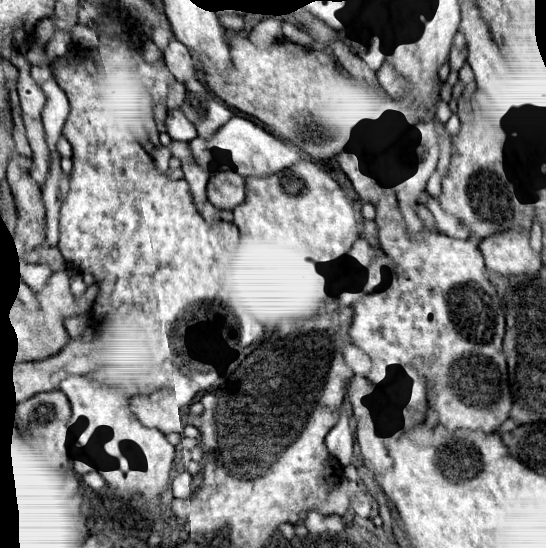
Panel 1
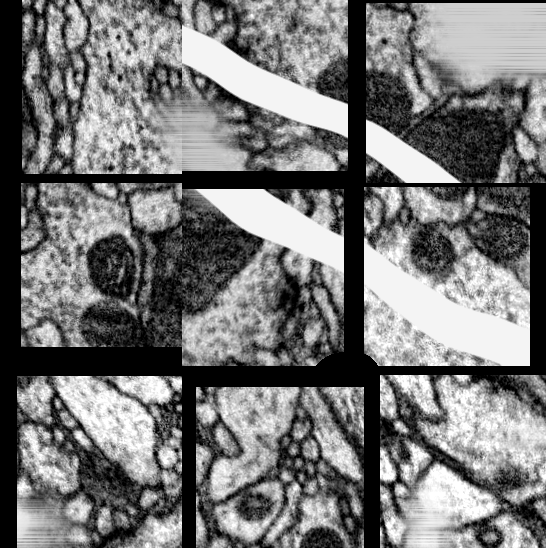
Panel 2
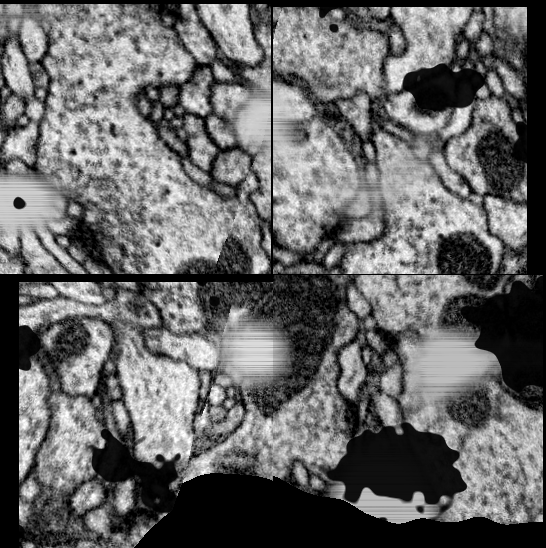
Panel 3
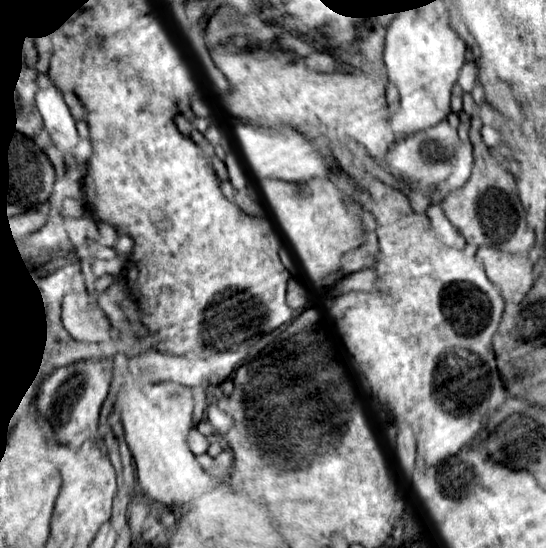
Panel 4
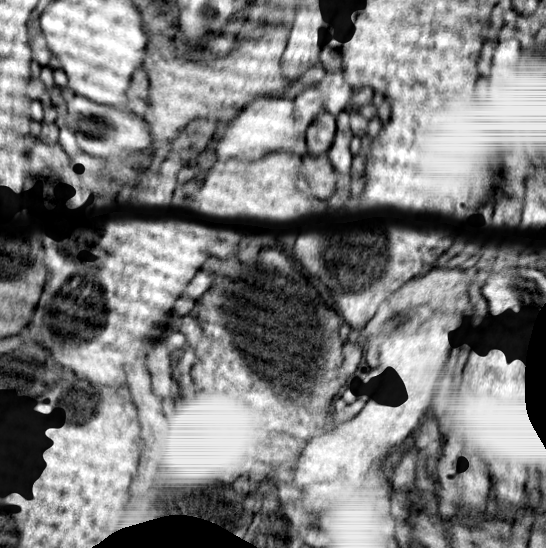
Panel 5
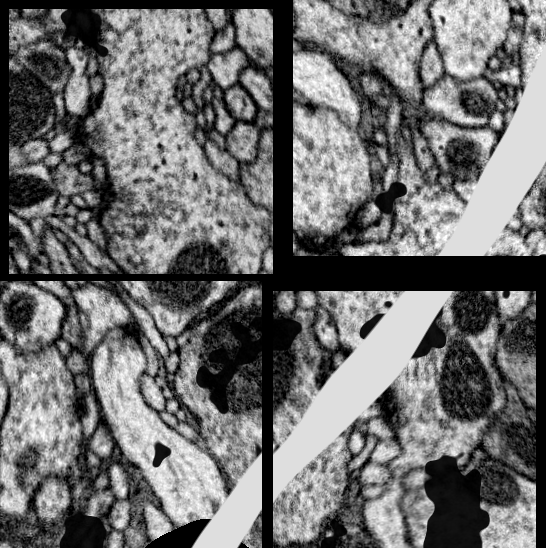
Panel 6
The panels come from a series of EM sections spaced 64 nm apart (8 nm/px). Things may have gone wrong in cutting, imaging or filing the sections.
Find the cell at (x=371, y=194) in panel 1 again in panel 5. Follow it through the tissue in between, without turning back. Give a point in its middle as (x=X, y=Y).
(x=201, y=132)

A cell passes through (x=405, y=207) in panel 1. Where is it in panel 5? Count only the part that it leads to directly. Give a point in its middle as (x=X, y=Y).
(x=101, y=130)

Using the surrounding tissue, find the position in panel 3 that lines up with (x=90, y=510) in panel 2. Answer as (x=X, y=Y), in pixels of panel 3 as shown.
(x=106, y=492)

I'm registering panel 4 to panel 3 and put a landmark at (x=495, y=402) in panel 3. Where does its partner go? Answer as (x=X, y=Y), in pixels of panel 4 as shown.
(x=480, y=470)

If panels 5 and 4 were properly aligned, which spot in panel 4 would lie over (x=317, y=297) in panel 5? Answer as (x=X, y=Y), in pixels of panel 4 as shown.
(x=261, y=352)

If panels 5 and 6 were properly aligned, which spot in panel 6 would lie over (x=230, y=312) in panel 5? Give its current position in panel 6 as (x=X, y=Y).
(x=295, y=364)

